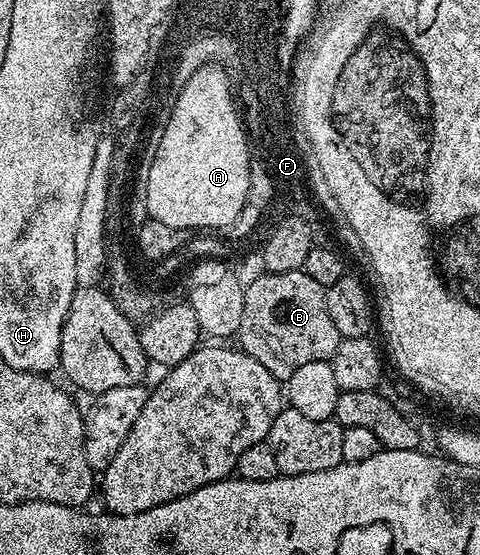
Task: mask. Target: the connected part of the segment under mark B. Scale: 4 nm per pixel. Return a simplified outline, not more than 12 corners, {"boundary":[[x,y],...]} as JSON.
{"boundary":[[301,269],[244,289],[242,352],[290,378],[343,337]]}

